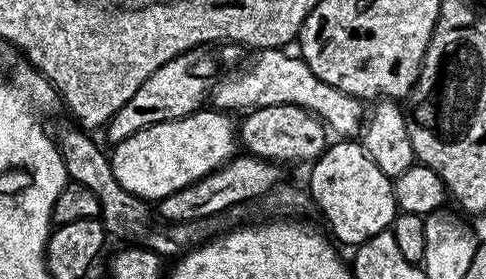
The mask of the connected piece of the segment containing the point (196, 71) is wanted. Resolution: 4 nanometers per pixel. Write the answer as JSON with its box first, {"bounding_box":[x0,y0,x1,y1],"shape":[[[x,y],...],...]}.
{"bounding_box":[105,48,221,143],"shape":[[[195,48],[161,65],[107,123],[105,134],[109,143],[120,143],[140,129],[147,128],[149,124],[177,120],[200,110],[210,94],[210,88],[221,73],[219,61],[210,51],[212,50]]]}

